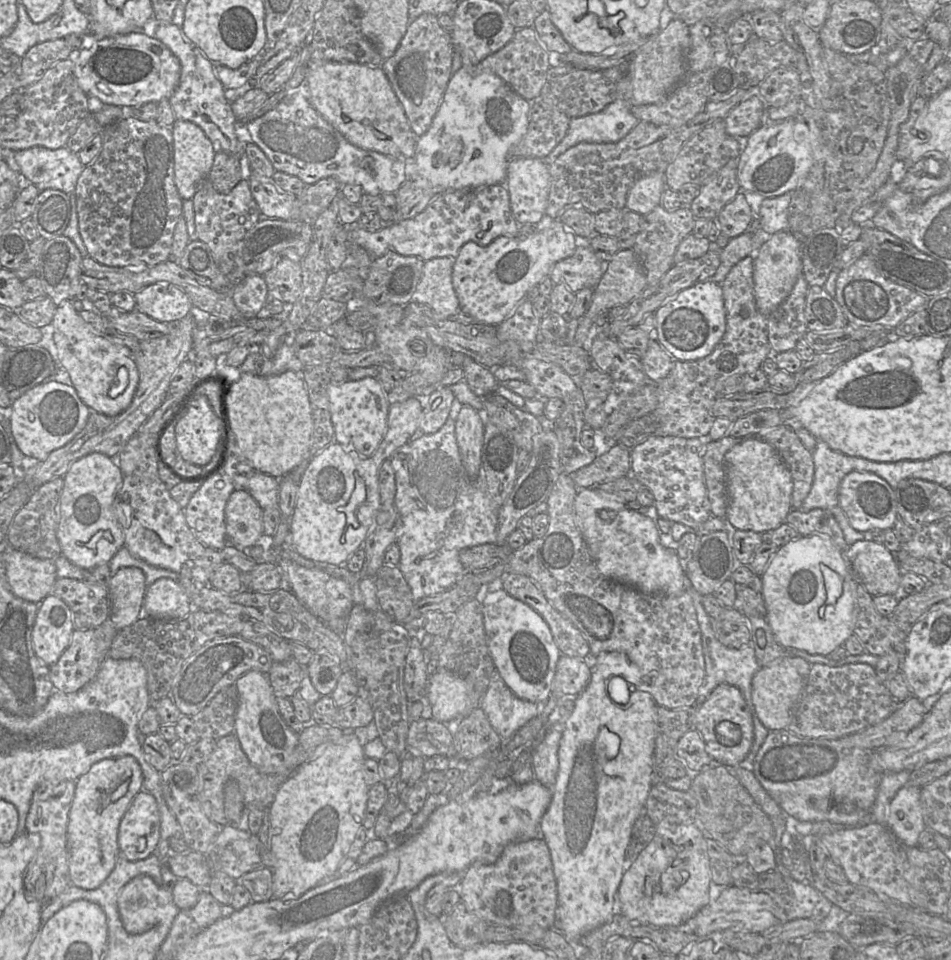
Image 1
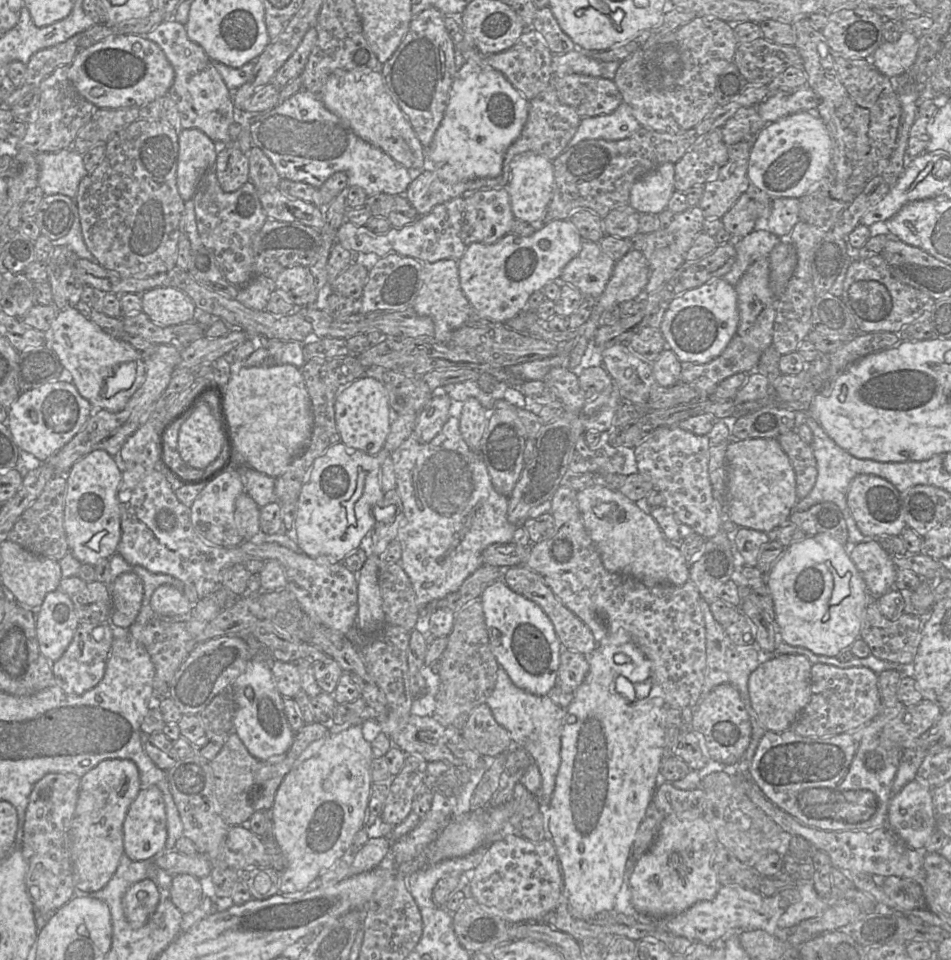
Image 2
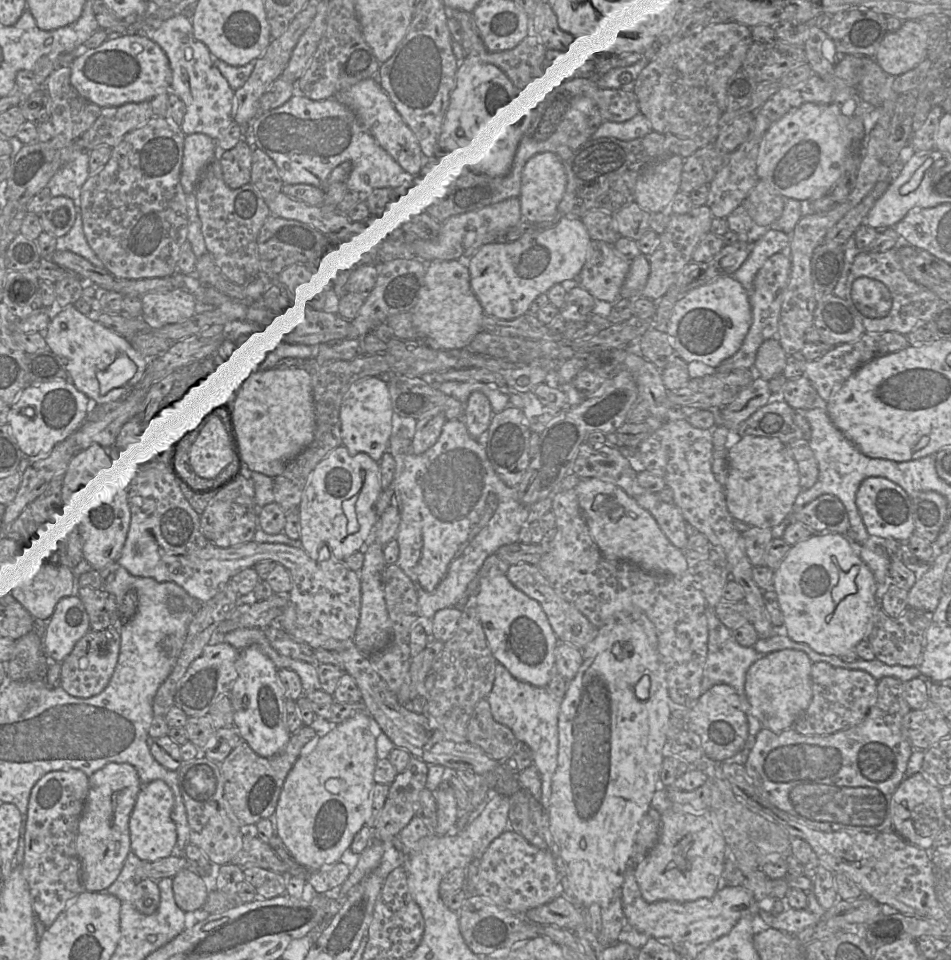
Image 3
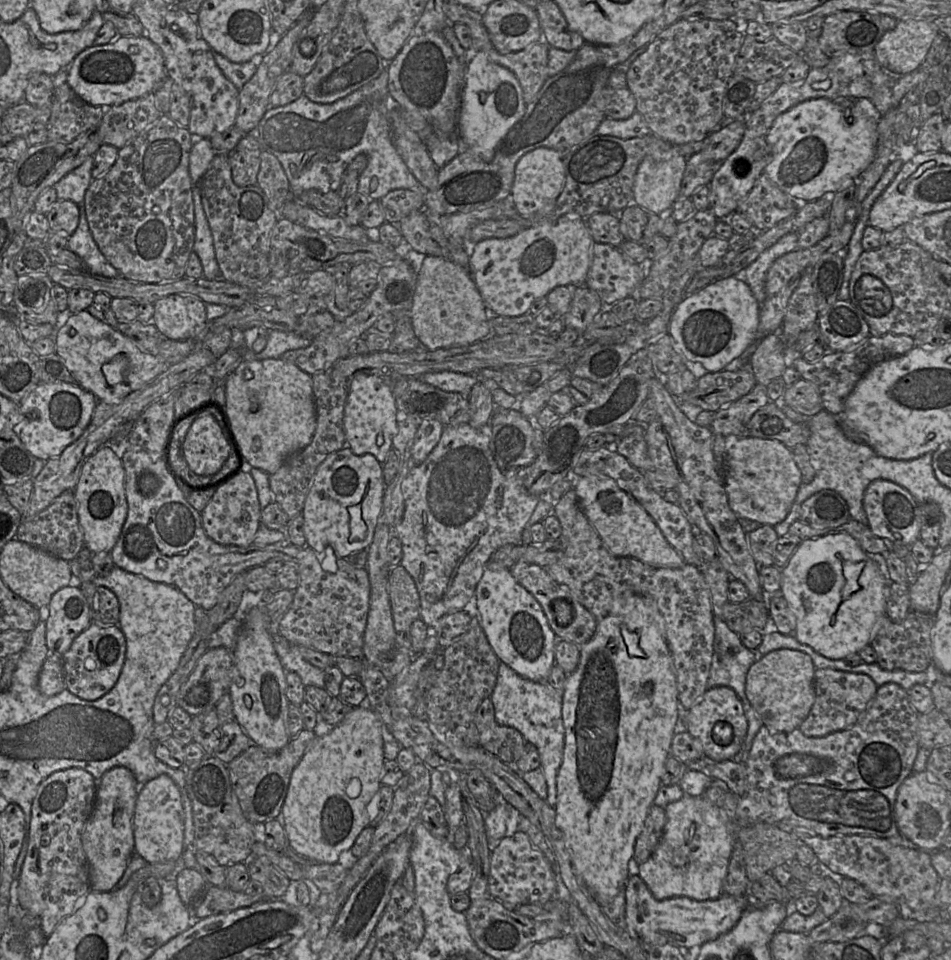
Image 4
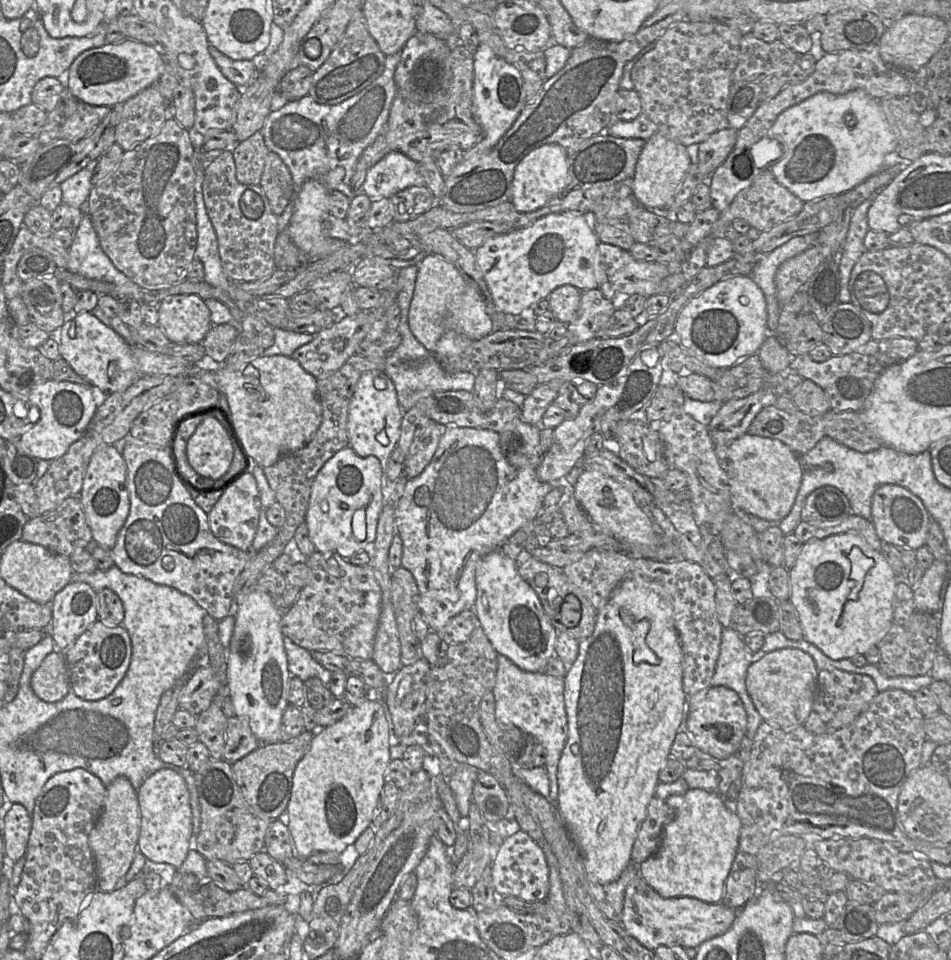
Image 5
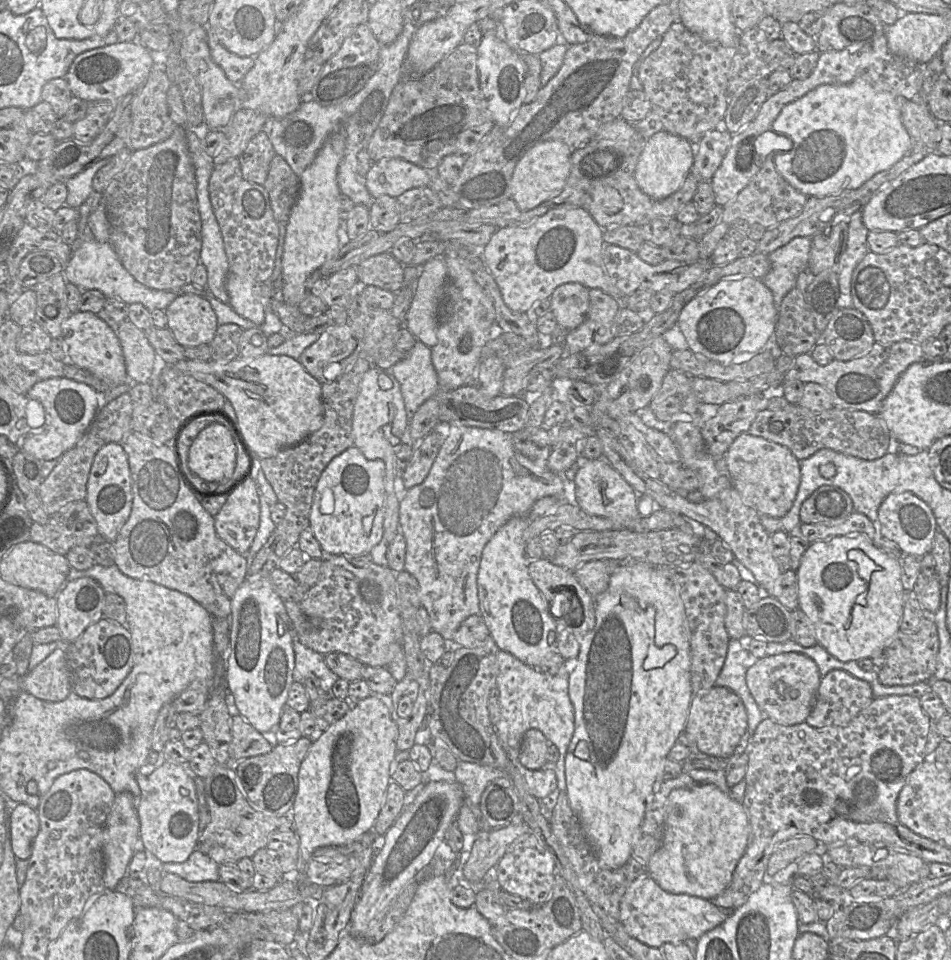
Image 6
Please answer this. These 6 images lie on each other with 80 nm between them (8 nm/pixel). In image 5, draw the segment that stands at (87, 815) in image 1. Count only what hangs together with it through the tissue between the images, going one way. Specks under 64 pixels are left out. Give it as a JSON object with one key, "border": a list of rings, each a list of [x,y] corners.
{"border":[[[119,776],[107,786],[102,812],[88,836],[88,843],[95,861],[97,889],[115,890],[117,881],[124,877],[138,851],[140,810],[137,791],[125,776]]]}

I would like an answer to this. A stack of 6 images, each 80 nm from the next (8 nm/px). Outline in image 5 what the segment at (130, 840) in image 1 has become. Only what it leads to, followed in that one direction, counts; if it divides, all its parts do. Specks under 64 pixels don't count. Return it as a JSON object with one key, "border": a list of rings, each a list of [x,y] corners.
{"border":[[[162,768],[141,783],[137,796],[140,810],[138,851],[155,863],[179,868],[192,847],[192,814],[185,780],[175,770]]]}

